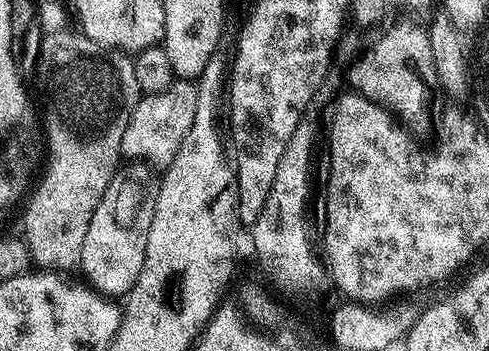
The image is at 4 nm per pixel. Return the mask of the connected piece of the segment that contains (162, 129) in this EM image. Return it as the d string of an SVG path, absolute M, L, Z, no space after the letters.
M177 80L167 90L159 94L145 94L138 99L133 107L133 113L129 115L127 130L123 130L121 142L121 155L133 162L144 162L154 169L164 170L168 168L187 130L191 128L191 118L195 116L195 98L197 97L196 83L187 80Z

